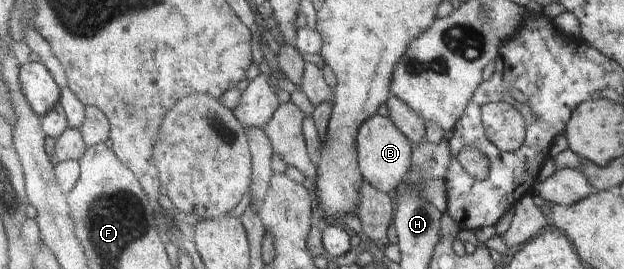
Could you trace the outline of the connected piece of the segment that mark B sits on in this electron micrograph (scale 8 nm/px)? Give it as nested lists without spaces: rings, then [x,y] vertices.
[[[376,114],[367,119],[357,137],[359,166],[363,178],[375,188],[386,193],[396,191],[409,173],[413,162],[413,148],[409,139],[389,117]]]

